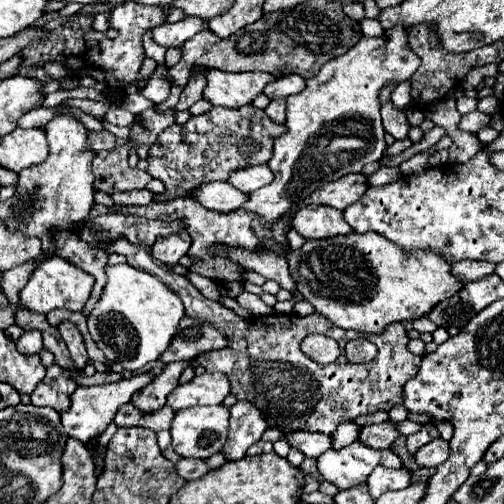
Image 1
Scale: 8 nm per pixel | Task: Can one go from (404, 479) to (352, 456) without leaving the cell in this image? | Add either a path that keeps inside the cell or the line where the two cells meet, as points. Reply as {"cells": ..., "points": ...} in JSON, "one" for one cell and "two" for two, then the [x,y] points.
{"cells":"two","points":[[367,483],[368,476],[370,476],[370,474],[374,471],[374,468],[386,467],[391,469],[398,469],[402,467]]}

